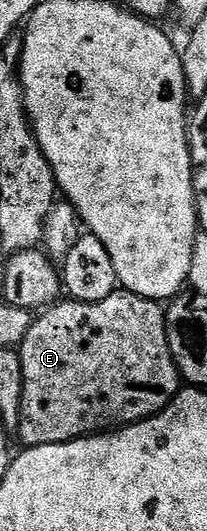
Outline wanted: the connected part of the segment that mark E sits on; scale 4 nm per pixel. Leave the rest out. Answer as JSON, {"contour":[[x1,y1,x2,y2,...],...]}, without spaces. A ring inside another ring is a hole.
{"contour":[[116,291,109,295,109,299,101,299,97,303,85,303,74,299,63,299,58,303,42,310,32,320,25,339,17,346,21,359,21,375,23,376,23,394,21,395,21,415,17,436,24,442,24,446,32,445,60,445,66,441,76,441,79,437,90,437,96,433,110,431,116,427,134,425,143,421,154,413,159,413,171,400,178,395,181,388,181,378,174,357,170,353,169,339,166,335,166,312,158,301,150,301,138,297,135,293]]}

